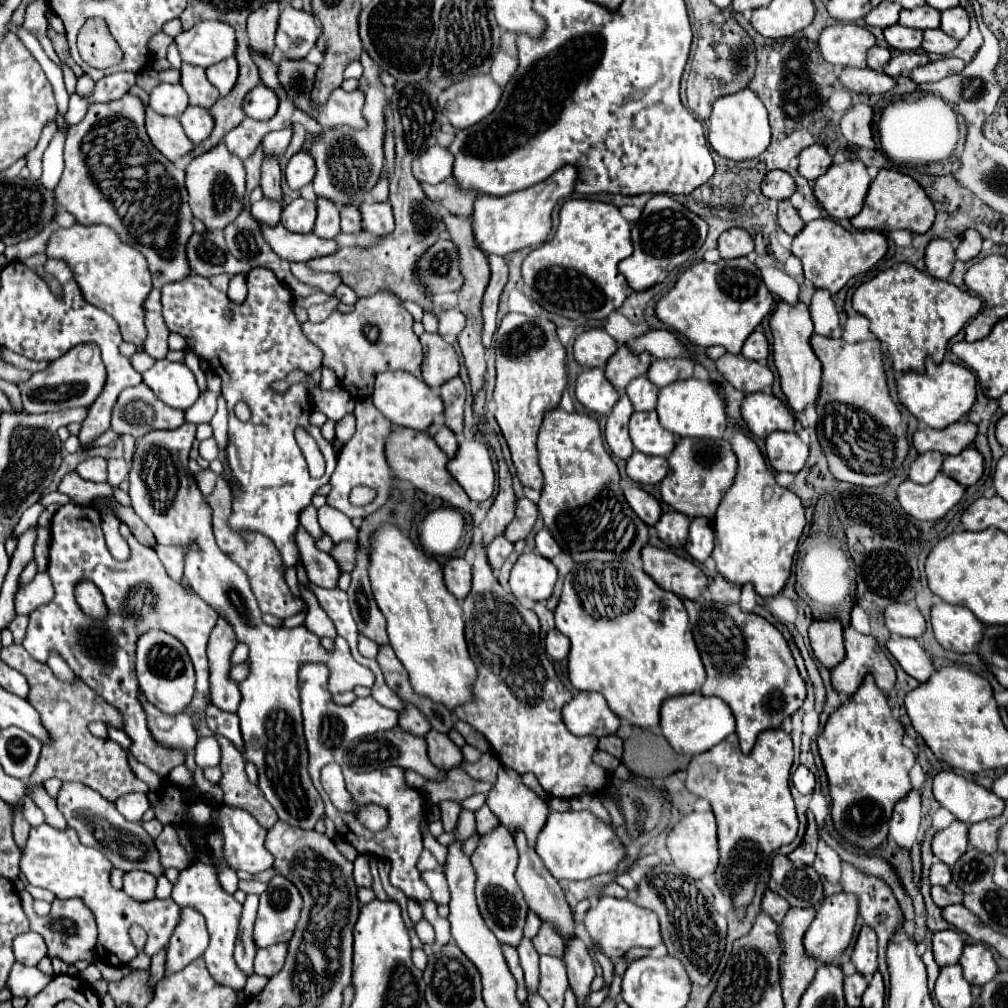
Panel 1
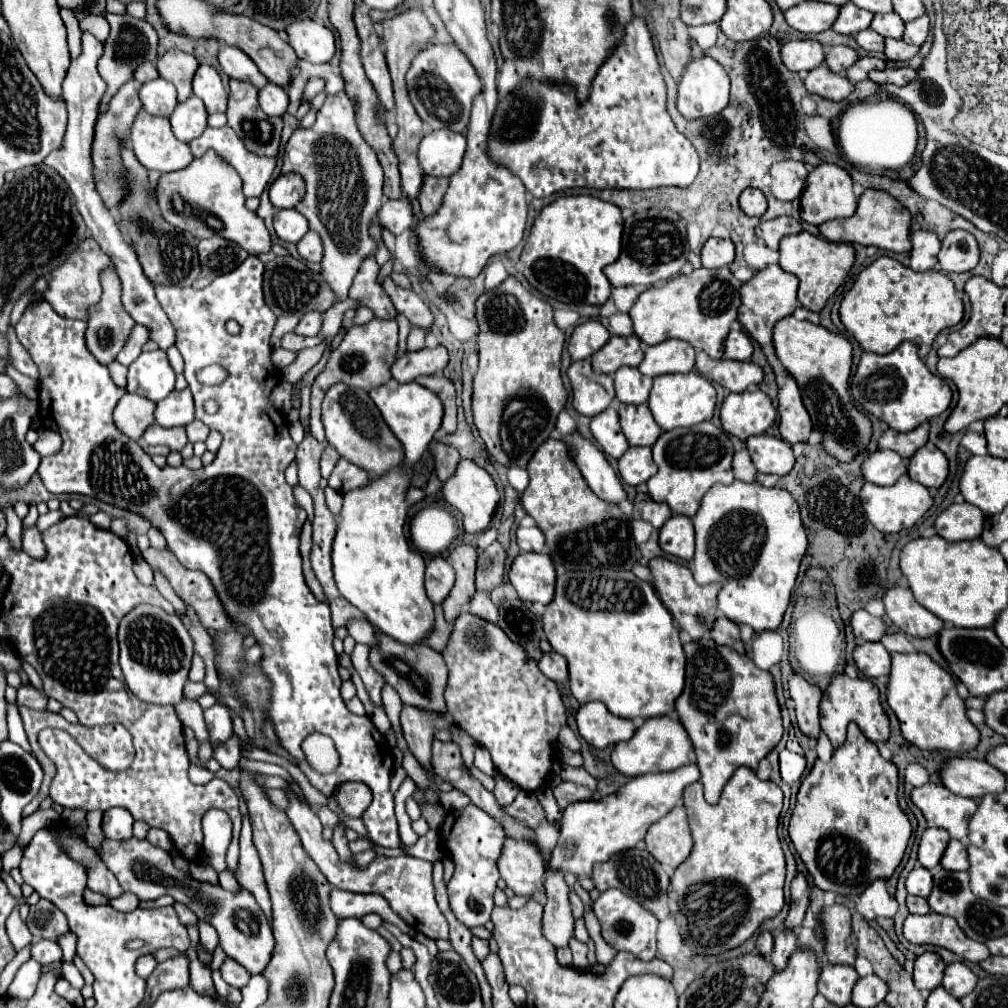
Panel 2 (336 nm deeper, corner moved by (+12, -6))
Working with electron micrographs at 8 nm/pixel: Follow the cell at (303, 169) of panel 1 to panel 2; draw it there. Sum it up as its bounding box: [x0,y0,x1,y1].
[270,174,304,208]

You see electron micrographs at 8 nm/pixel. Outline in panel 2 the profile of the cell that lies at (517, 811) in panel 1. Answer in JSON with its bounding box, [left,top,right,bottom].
[498,840,544,898]

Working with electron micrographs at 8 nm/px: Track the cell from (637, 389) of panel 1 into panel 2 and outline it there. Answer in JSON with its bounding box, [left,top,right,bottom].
[614,366,652,404]

